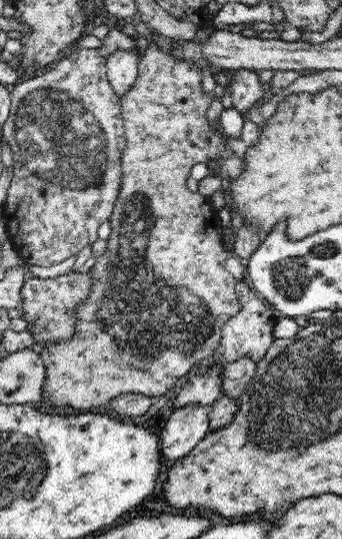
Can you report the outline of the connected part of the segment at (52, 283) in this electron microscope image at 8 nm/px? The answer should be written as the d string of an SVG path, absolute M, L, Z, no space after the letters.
M71 269L57 277L33 276L27 279L20 291L22 299L20 310L21 318L26 321L26 324L31 324L30 333L33 335L34 342L49 347L75 337L79 307L87 301L93 288L94 281L90 272L82 272L78 269Z

